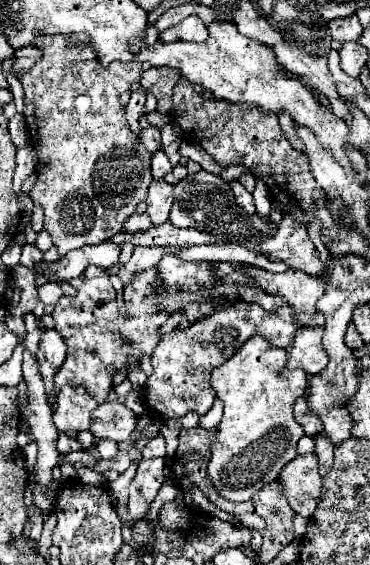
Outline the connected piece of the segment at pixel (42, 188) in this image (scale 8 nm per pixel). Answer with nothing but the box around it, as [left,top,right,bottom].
[18,36,152,256]

